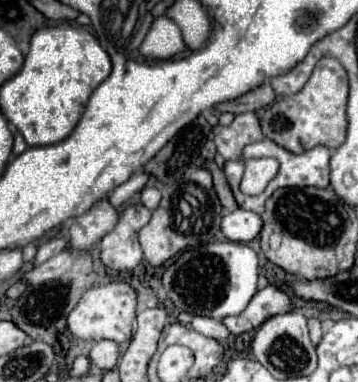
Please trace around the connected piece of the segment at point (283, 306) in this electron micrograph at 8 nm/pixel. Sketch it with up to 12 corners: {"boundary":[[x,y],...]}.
{"boundary":[[266,286],[242,314],[224,318],[230,334],[256,330],[264,318],[290,310],[290,296]]}

